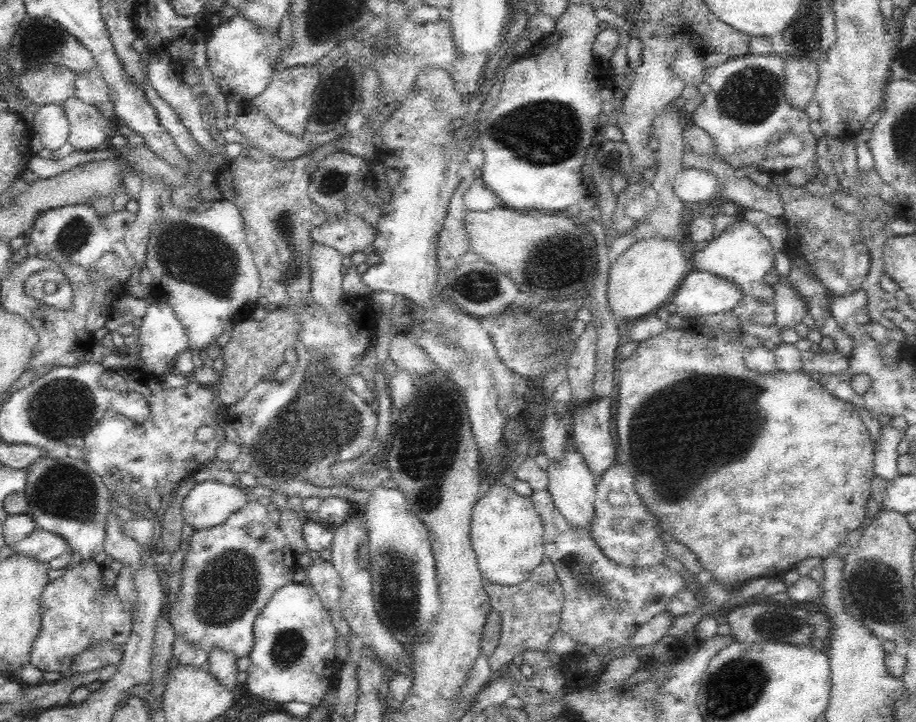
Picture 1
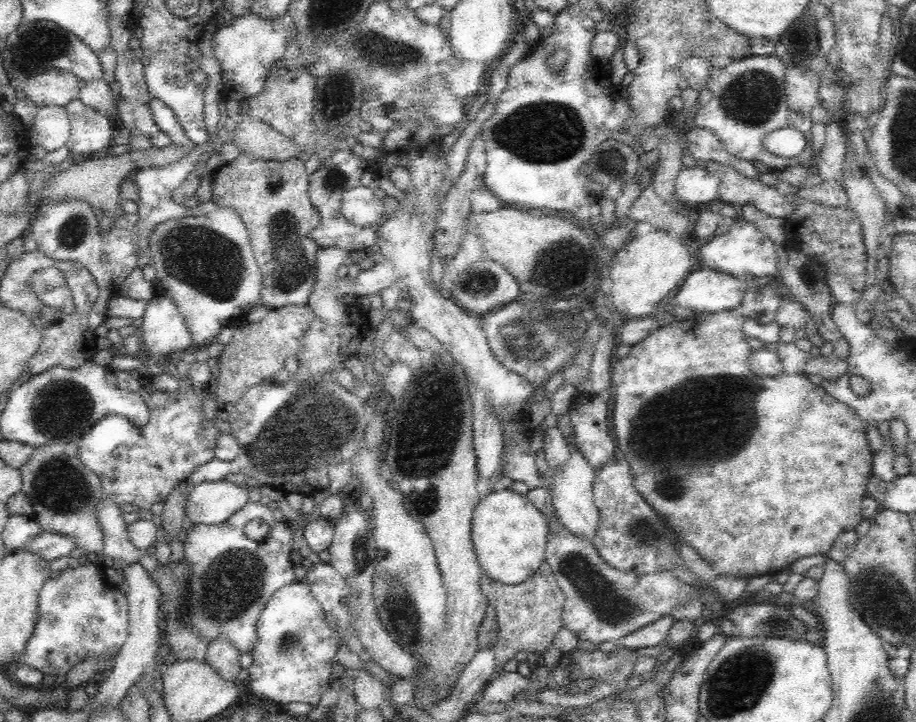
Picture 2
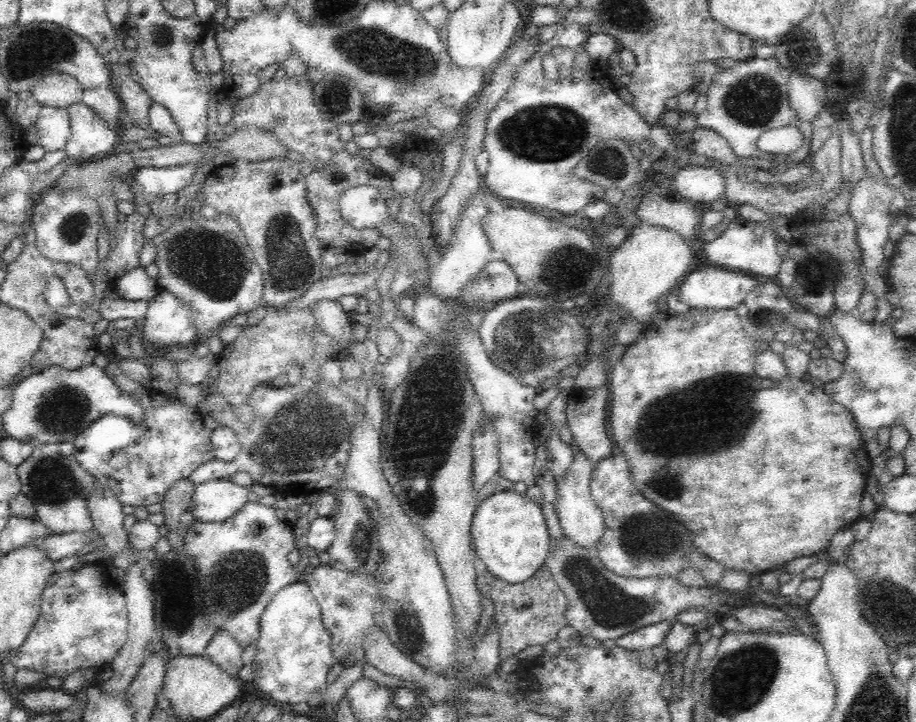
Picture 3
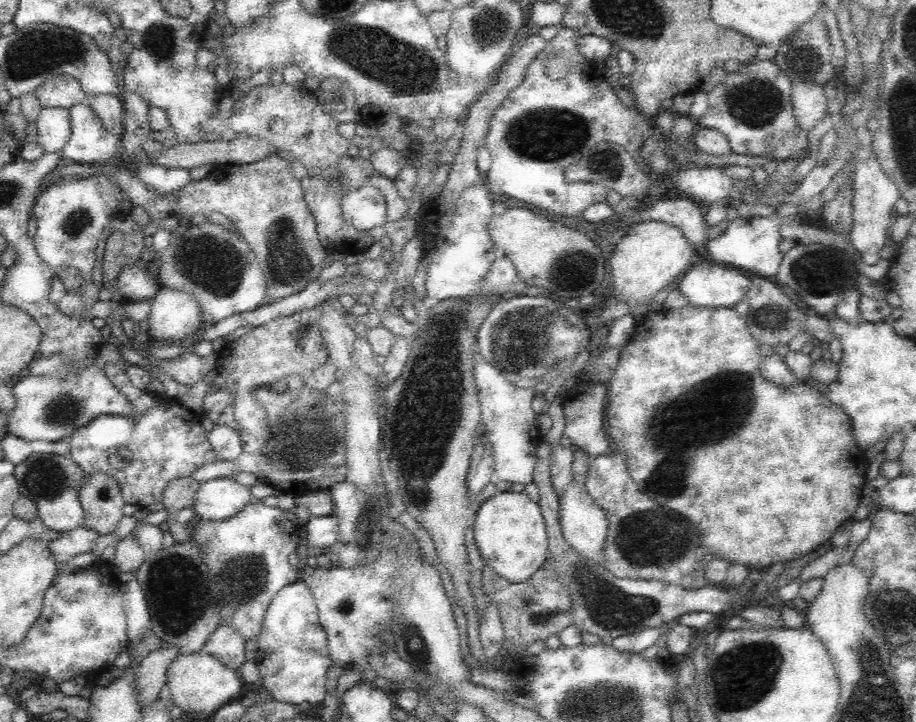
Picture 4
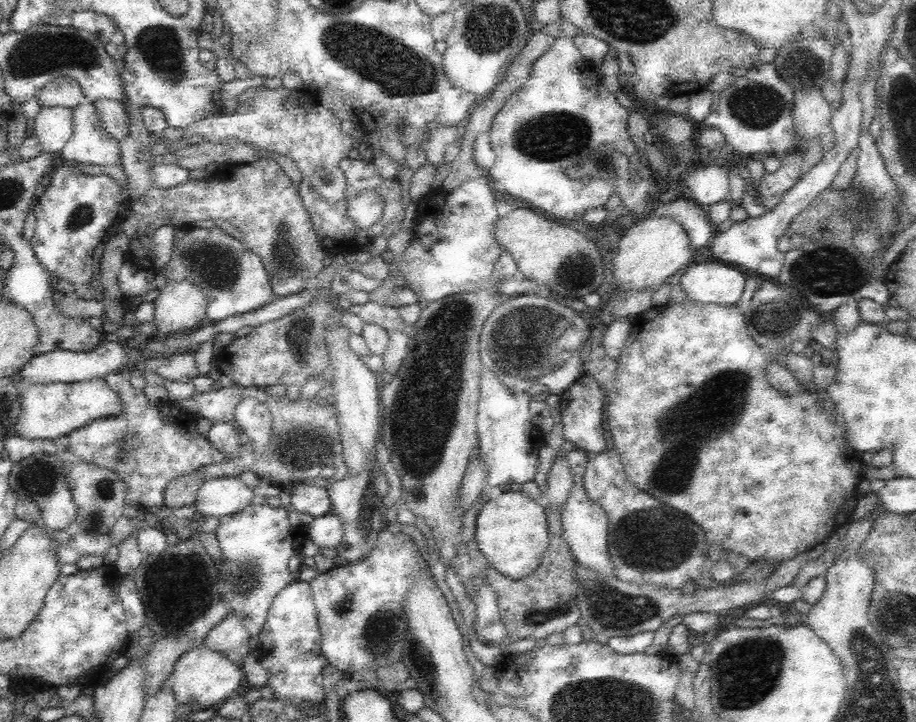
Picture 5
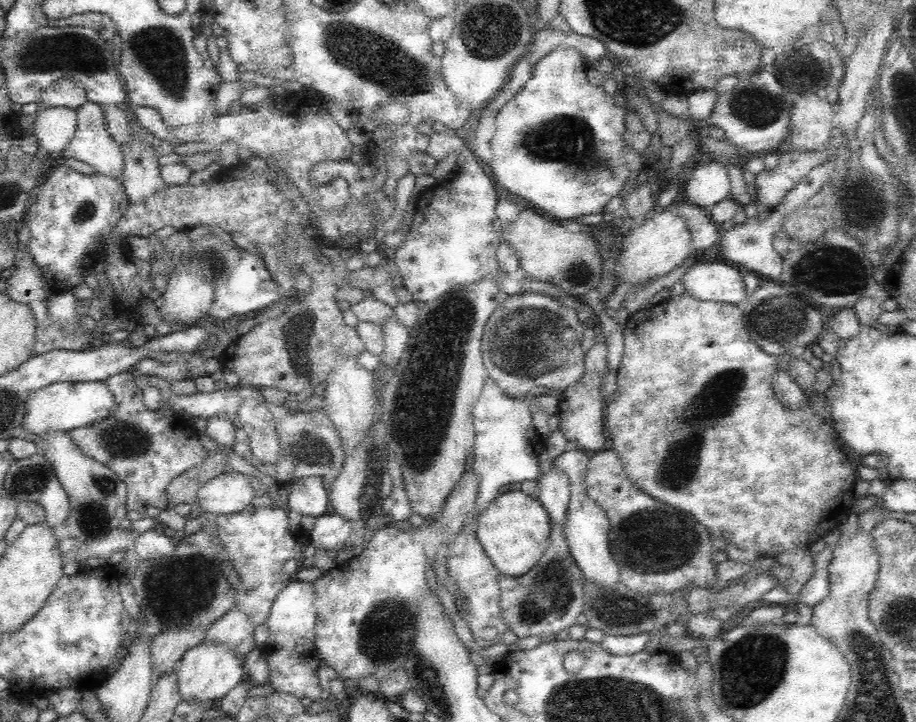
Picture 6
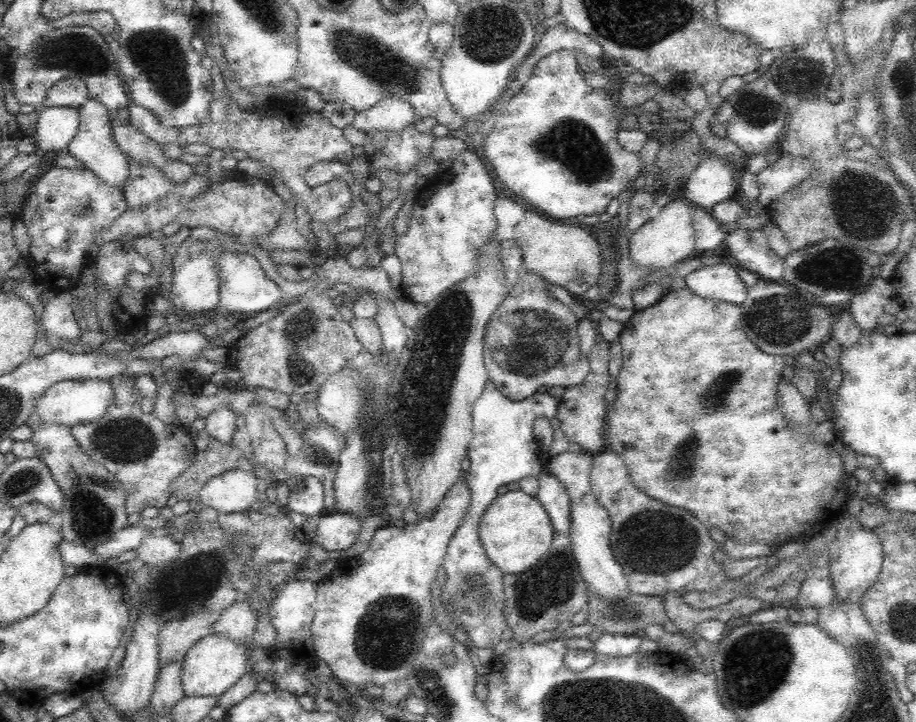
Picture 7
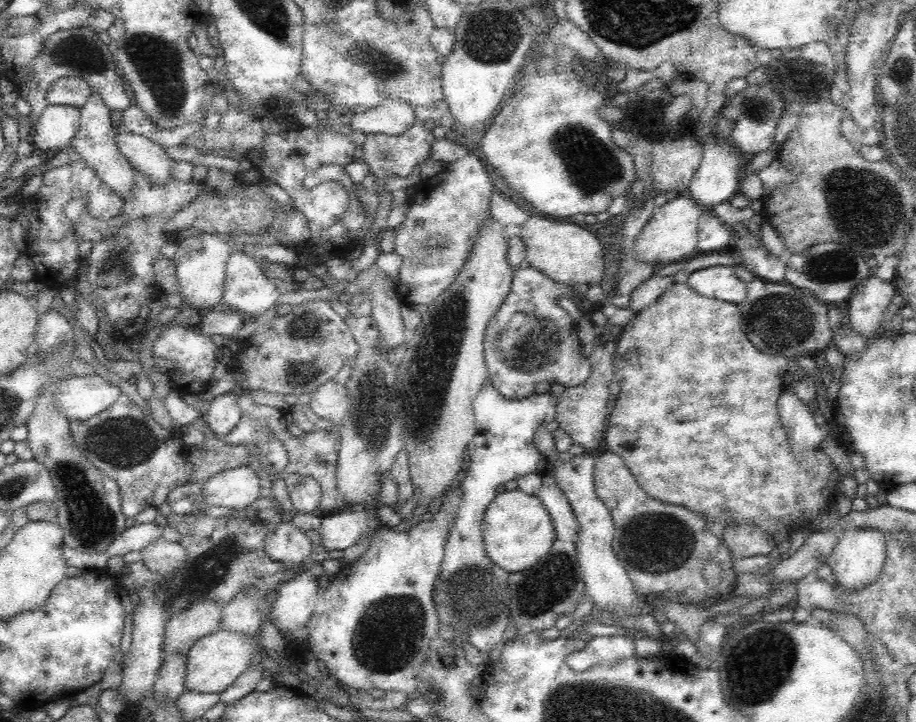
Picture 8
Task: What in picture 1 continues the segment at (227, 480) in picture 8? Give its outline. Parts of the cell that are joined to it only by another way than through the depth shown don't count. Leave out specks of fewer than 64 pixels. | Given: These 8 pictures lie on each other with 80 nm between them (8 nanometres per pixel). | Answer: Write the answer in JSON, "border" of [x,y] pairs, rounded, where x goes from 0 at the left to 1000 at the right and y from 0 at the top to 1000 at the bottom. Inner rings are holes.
{"border":[[[225,665],[221,670],[212,672],[199,694],[199,716],[201,724],[206,726],[210,733],[225,734],[243,726],[250,715],[262,706],[269,695],[270,677],[261,670],[247,672],[235,665]]]}

